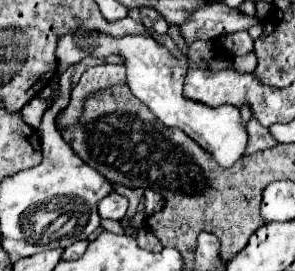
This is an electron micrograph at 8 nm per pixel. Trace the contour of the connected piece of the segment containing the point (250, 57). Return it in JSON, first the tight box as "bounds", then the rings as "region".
{"bounds":[232,52,257,72],"region":[[[250,52],[246,54],[246,57],[237,56],[237,64],[232,65],[239,72],[253,72],[257,66],[257,58],[255,52]]]}

